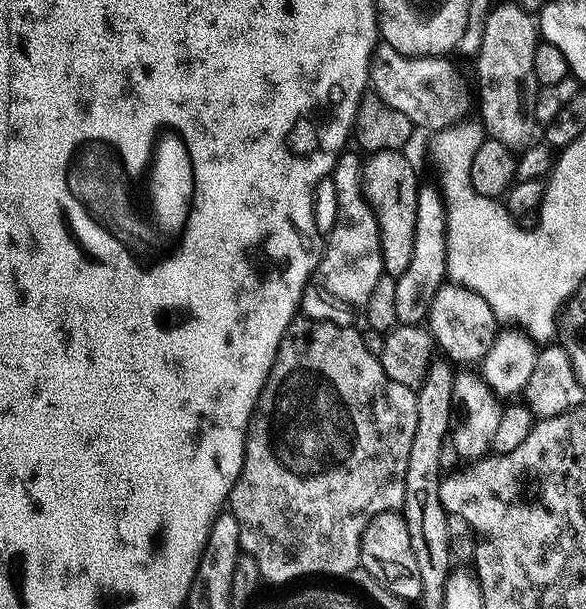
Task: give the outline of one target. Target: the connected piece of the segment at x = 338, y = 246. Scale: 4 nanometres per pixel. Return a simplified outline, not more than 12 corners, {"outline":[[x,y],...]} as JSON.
{"outline":[[361,154],[331,171],[336,222],[300,299],[352,325],[384,273]]}

